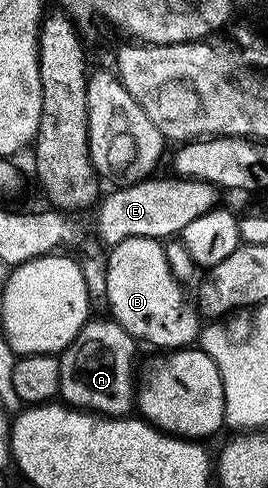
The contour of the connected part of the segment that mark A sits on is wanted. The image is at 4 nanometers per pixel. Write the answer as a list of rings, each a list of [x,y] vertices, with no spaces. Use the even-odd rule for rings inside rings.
[[[91,317],[80,333],[61,352],[61,402],[80,411],[89,411],[103,417],[126,417],[136,407],[136,379],[134,383],[134,340],[124,328],[109,317]]]

